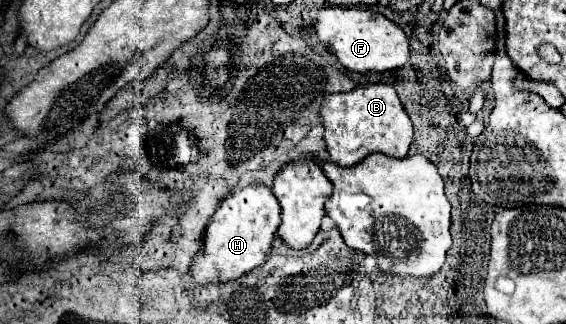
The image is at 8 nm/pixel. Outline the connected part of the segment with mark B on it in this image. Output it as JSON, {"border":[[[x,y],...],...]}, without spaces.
{"border":[[[388,84],[356,86],[350,92],[328,94],[320,108],[324,124],[324,142],[330,160],[338,166],[354,166],[364,156],[380,152],[394,158],[404,158],[412,142],[412,122],[404,112],[404,106],[396,90]]]}

